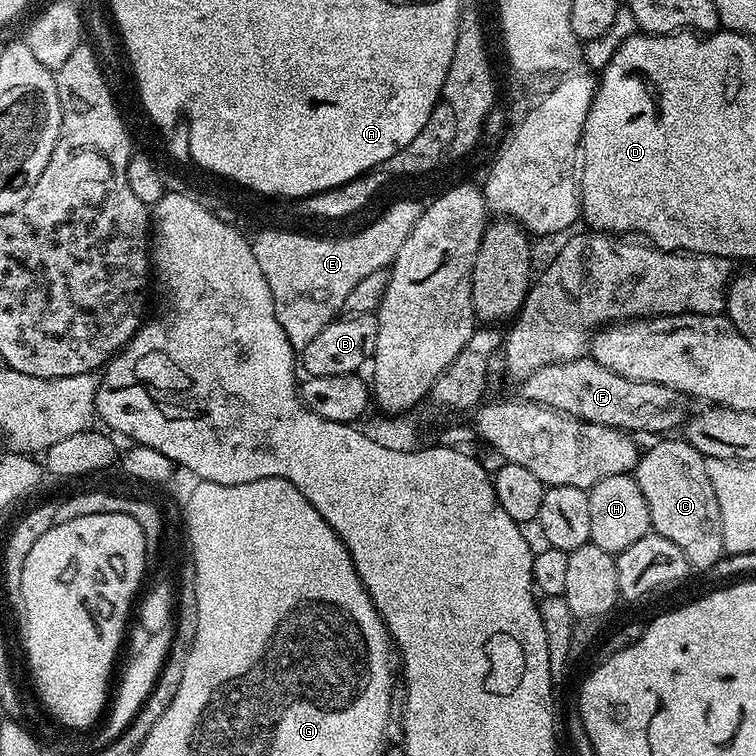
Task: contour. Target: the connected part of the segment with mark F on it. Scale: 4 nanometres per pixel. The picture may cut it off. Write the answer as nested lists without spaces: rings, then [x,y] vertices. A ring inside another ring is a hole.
[[[587,355],[577,356],[575,360],[559,360],[534,369],[519,384],[519,395],[525,400],[588,423],[621,429],[628,434],[675,433],[672,431],[675,428],[677,431],[683,425],[690,412],[689,401],[683,392],[654,382],[634,382],[630,378],[622,378],[622,374],[614,374],[614,370],[598,366],[598,362]]]

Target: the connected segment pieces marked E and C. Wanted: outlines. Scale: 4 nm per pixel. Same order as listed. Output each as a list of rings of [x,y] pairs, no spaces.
[[[400,200],[392,204],[369,228],[356,232],[353,236],[344,236],[341,240],[323,240],[320,236],[303,236],[300,232],[276,232],[277,230],[260,230],[251,241],[254,258],[258,258],[258,266],[262,266],[262,274],[266,274],[266,282],[270,286],[270,294],[274,298],[274,314],[286,330],[286,338],[294,350],[303,350],[310,346],[311,340],[322,334],[324,327],[341,315],[346,297],[350,290],[366,278],[366,274],[374,274],[374,270],[382,270],[391,265],[393,258],[402,250],[402,242],[414,230],[414,222],[418,222],[422,204],[416,200]]]
[[[660,438],[656,445],[639,457],[634,469],[634,478],[642,490],[642,498],[646,498],[646,506],[650,510],[651,531],[662,538],[670,538],[682,554],[686,554],[689,565],[693,569],[711,570],[725,555],[724,535],[722,534],[722,518],[718,510],[718,498],[714,494],[714,486],[710,486],[710,478],[706,474],[705,457],[701,456],[694,446],[690,446],[683,438]]]

